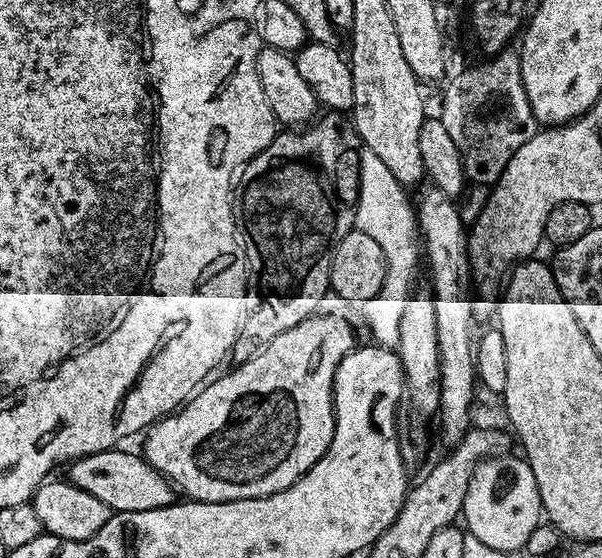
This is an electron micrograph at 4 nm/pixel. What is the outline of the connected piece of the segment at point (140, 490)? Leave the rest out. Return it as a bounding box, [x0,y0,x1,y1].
[67,450,175,513]

